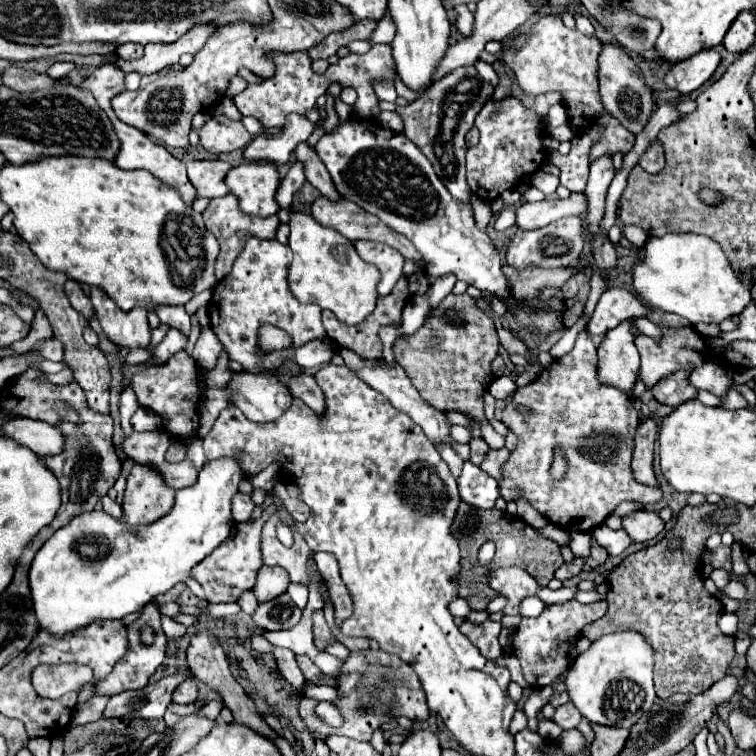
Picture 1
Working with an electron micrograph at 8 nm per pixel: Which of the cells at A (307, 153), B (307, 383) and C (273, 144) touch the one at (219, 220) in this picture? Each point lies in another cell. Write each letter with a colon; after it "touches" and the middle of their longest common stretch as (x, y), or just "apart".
A: apart
B: apart
C: apart

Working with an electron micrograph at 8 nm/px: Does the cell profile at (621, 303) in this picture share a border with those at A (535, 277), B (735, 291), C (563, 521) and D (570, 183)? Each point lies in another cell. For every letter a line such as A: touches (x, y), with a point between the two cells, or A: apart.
A: apart
B: touches (642, 300)
C: touches (588, 332)
D: apart

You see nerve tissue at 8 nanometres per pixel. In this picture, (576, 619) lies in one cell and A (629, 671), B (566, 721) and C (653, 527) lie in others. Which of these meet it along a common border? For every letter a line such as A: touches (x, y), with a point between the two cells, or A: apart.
A: touches (573, 661)
B: apart
C: apart

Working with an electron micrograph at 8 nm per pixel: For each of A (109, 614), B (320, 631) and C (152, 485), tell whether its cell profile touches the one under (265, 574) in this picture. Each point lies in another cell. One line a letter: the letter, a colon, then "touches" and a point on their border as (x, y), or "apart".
A: apart
B: apart
C: apart

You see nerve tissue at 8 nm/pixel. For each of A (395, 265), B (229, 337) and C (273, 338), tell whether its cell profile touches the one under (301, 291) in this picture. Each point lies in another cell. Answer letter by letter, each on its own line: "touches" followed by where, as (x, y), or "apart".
A: touches (372, 265)
B: touches (289, 285)
C: apart

